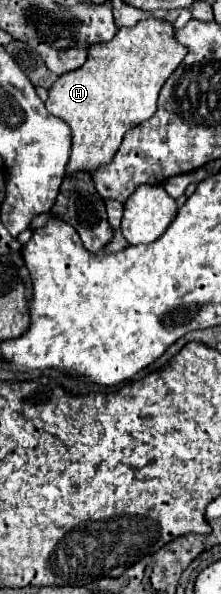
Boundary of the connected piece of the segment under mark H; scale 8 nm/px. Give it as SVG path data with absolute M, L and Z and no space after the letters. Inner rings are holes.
M148 17L134 27L120 27L112 41L92 45L92 49L88 49L88 59L80 69L58 77L50 87L46 109L66 121L72 129L68 173L92 173L100 165L112 161L126 131L156 113L158 93L186 53L188 49L176 41L172 23Z

